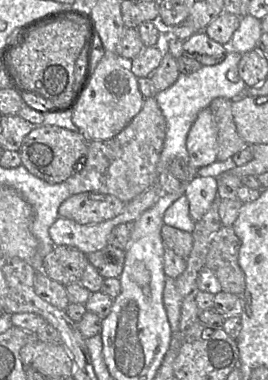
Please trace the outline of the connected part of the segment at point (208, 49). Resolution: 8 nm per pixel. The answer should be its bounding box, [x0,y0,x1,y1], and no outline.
[183,31,228,66]

